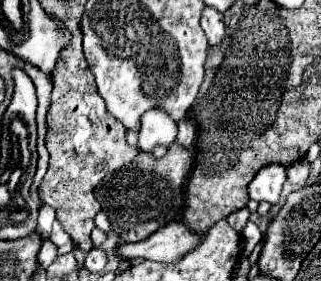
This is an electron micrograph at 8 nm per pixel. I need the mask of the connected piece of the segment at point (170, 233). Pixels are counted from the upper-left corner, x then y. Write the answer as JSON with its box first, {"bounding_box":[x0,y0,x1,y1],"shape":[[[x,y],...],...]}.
{"bounding_box":[117,222,203,262],"shape":[[[169,222],[167,226],[159,228],[151,238],[145,238],[135,244],[119,244],[117,254],[123,260],[143,258],[155,262],[177,262],[187,250],[193,250],[203,234],[197,234],[183,226],[181,222]]]}

